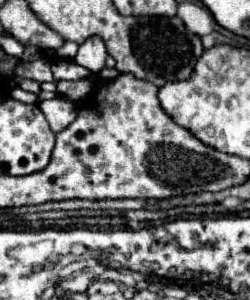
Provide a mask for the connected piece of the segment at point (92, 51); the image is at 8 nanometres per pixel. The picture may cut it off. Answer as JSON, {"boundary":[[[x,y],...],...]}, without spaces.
{"boundary":[[[97,37],[87,39],[83,45],[79,45],[79,51],[75,55],[75,63],[95,75],[105,67],[105,59],[107,59],[105,43]]]}

